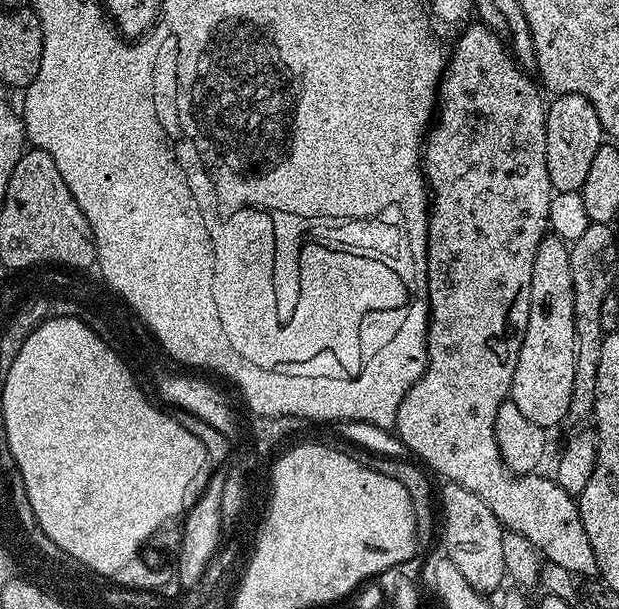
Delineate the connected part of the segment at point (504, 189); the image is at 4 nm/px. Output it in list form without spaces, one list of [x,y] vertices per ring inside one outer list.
[[[469,23],[462,29],[465,30],[462,31],[461,38],[453,49],[453,58],[450,59],[449,65],[447,61],[447,68],[440,78],[439,88],[435,93],[435,113],[436,116],[441,116],[441,122],[437,126],[434,124],[428,130],[423,141],[423,172],[428,188],[431,190],[431,216],[427,221],[427,252],[423,257],[424,272],[425,269],[429,272],[429,281],[427,277],[429,361],[425,365],[423,375],[411,387],[411,391],[403,395],[403,403],[399,403],[395,433],[401,436],[402,443],[414,453],[412,456],[418,462],[424,463],[434,474],[437,472],[439,476],[445,477],[441,479],[446,482],[462,485],[467,487],[467,491],[479,495],[479,499],[483,499],[483,503],[491,507],[491,511],[500,519],[505,529],[519,531],[519,535],[527,535],[527,539],[531,539],[531,543],[537,546],[540,556],[545,561],[559,563],[559,567],[567,567],[567,571],[575,575],[593,579],[597,577],[595,551],[591,551],[591,539],[587,539],[587,531],[583,531],[583,519],[577,510],[574,494],[563,491],[563,487],[558,485],[552,476],[540,477],[540,472],[537,471],[510,473],[509,468],[501,460],[499,443],[495,439],[495,415],[501,404],[510,396],[515,379],[515,367],[519,363],[519,351],[527,331],[527,319],[531,315],[531,275],[535,271],[535,255],[539,251],[539,243],[550,232],[549,208],[555,190],[551,183],[551,175],[547,175],[547,127],[545,126],[547,101],[546,98],[541,98],[542,90],[538,82],[534,78],[533,82],[525,74],[528,72],[518,65],[513,54],[505,46],[505,41],[499,35],[495,35],[495,31],[480,23]]]

